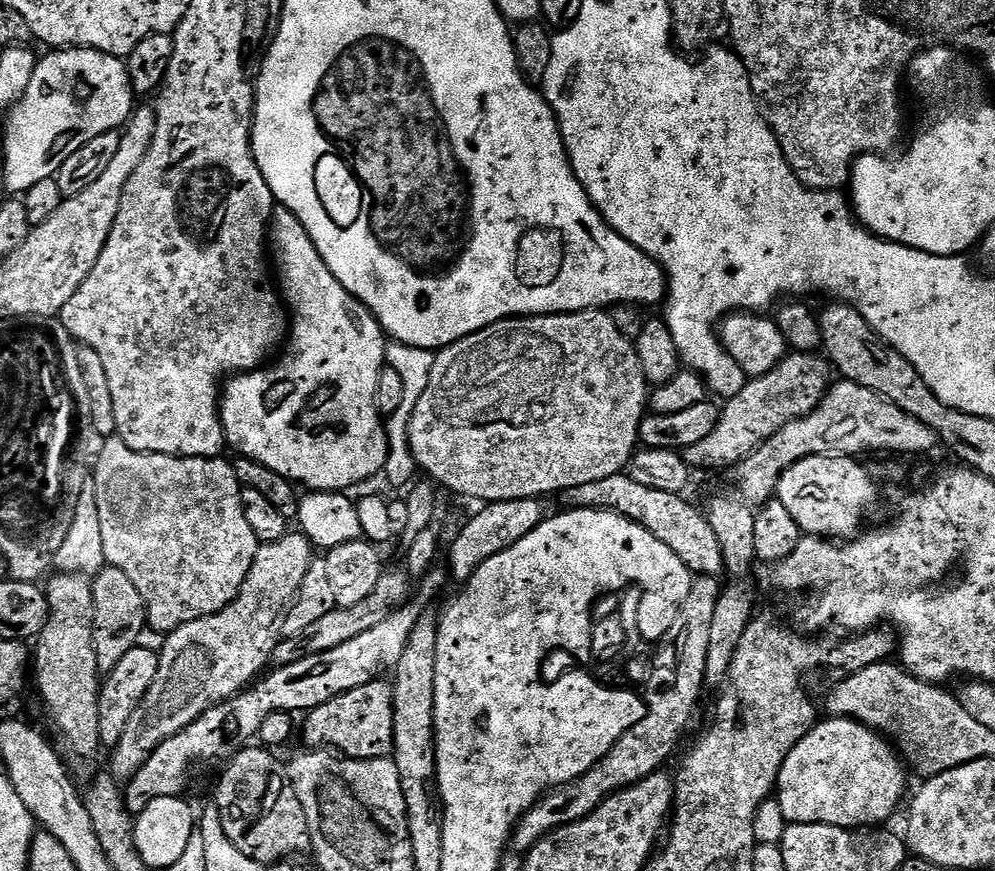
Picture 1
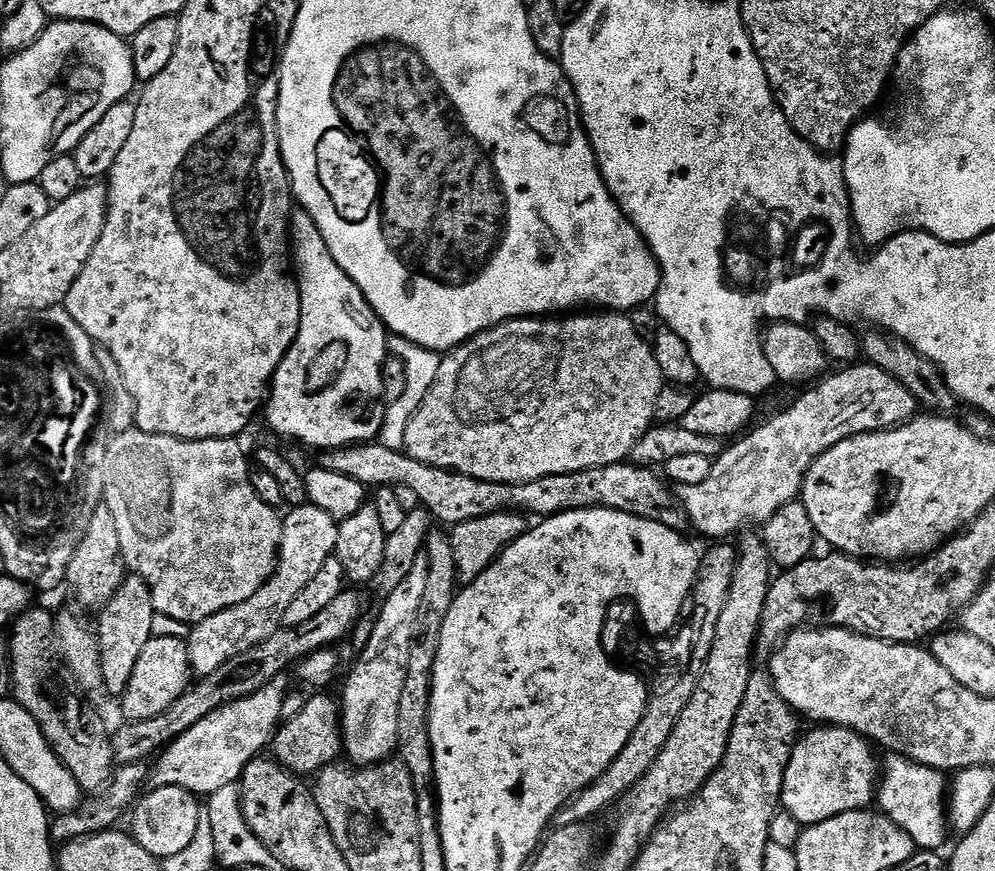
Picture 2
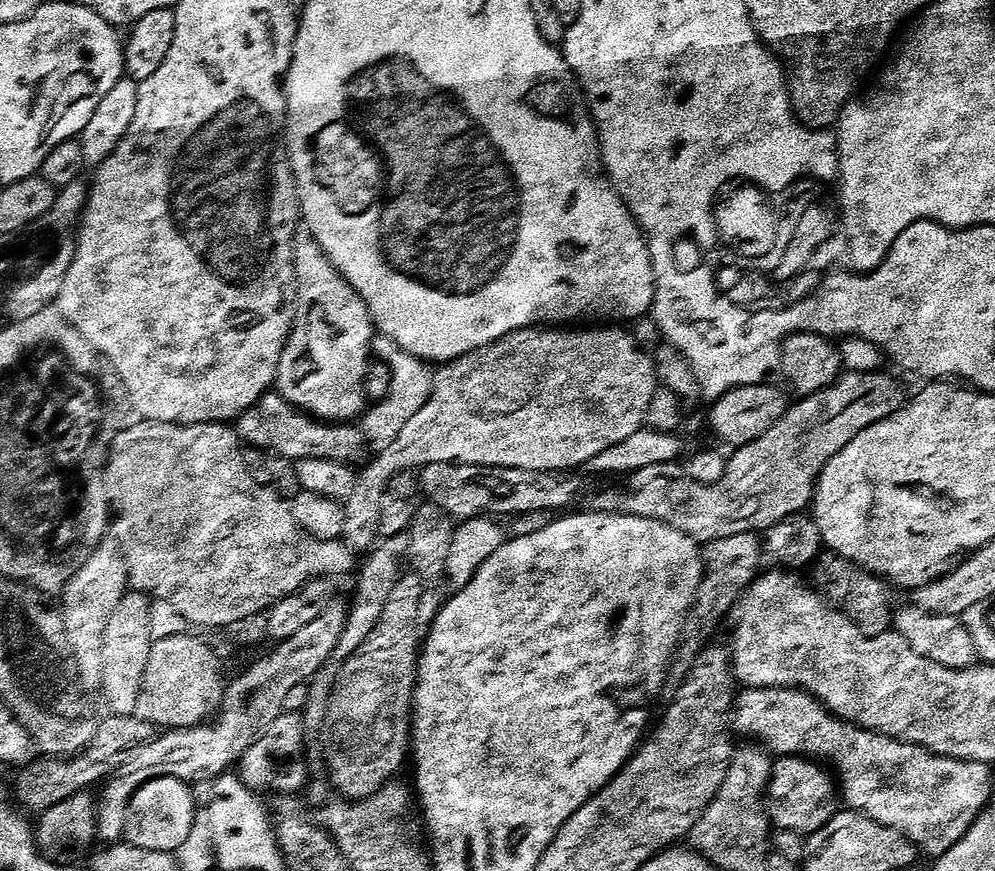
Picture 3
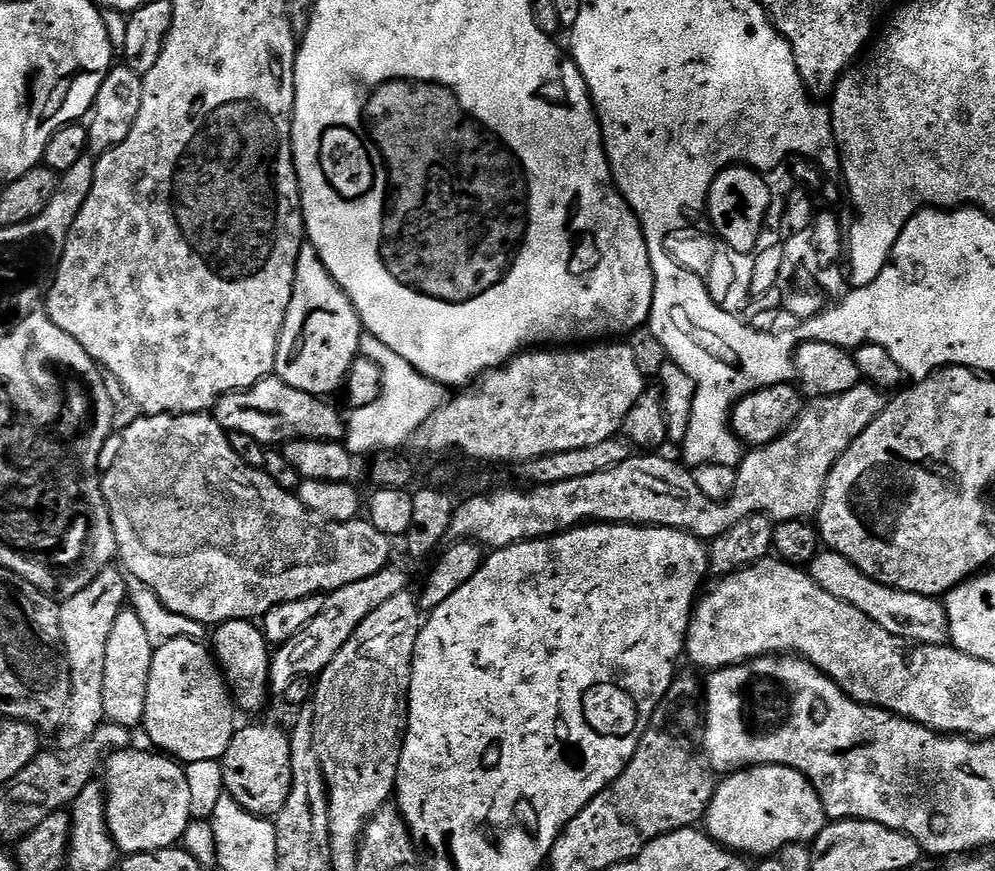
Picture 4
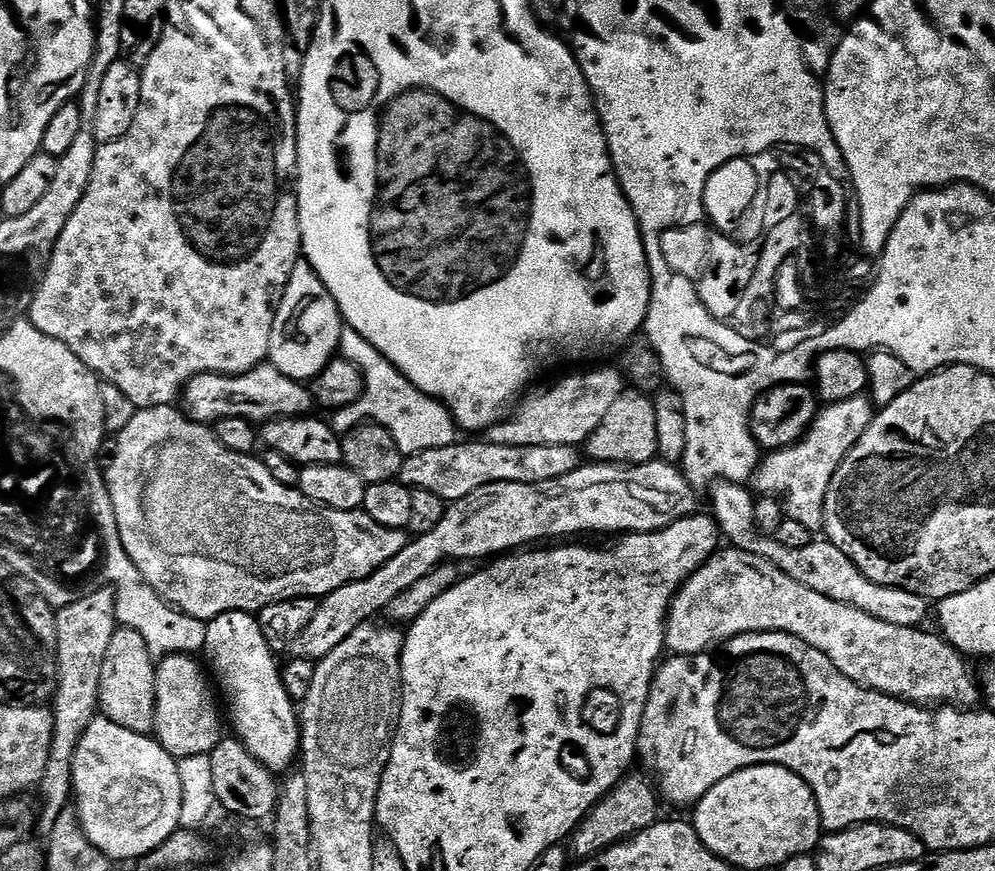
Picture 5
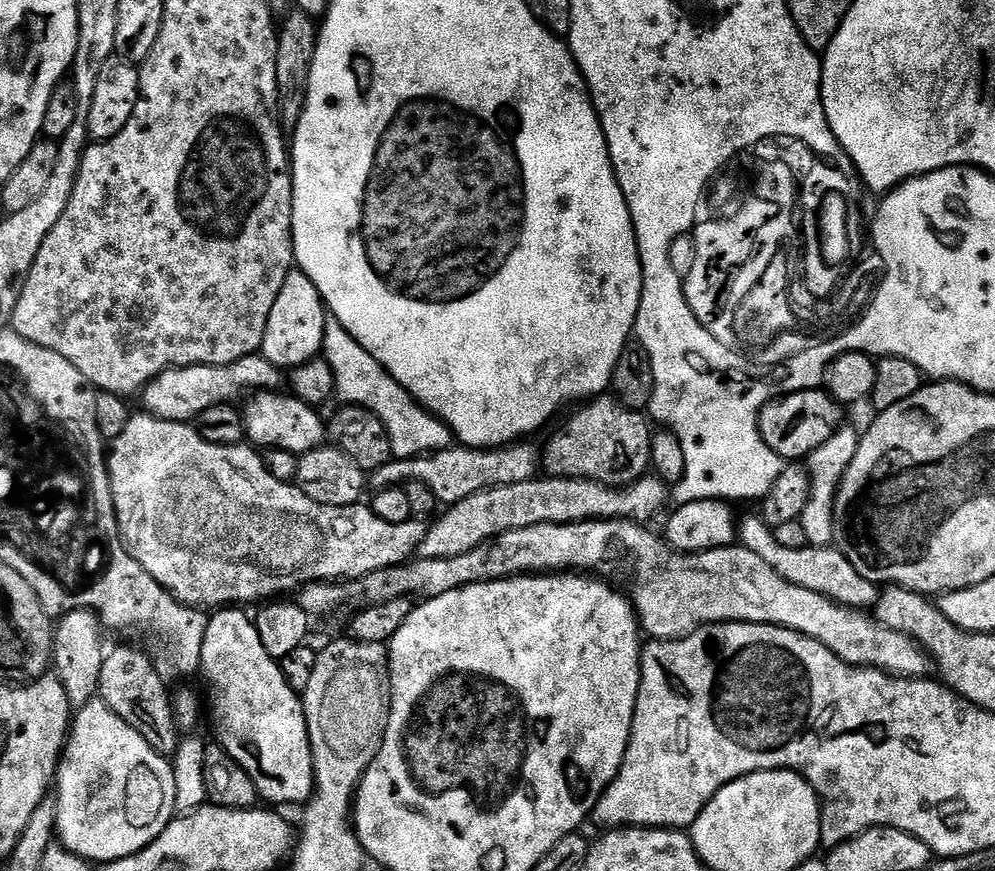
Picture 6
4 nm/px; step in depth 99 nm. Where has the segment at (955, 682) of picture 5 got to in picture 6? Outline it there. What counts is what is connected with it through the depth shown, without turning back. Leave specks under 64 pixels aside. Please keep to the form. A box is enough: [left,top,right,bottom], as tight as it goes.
[298,520,930,678]

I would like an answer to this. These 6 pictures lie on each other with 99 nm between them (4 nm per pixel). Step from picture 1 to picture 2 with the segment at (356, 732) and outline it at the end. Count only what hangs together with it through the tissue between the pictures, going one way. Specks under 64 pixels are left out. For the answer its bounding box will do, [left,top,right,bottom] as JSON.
[270,694,342,778]

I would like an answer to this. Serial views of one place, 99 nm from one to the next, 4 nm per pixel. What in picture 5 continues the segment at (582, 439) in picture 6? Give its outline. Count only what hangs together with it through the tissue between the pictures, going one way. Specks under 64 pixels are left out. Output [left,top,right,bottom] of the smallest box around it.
[586,391,656,464]

